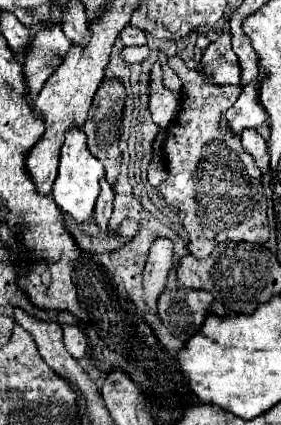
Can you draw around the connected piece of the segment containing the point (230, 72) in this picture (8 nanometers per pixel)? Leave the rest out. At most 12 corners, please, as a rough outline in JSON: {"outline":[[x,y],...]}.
{"outline":[[231,34],[203,50],[203,72],[217,84],[241,88]]}

